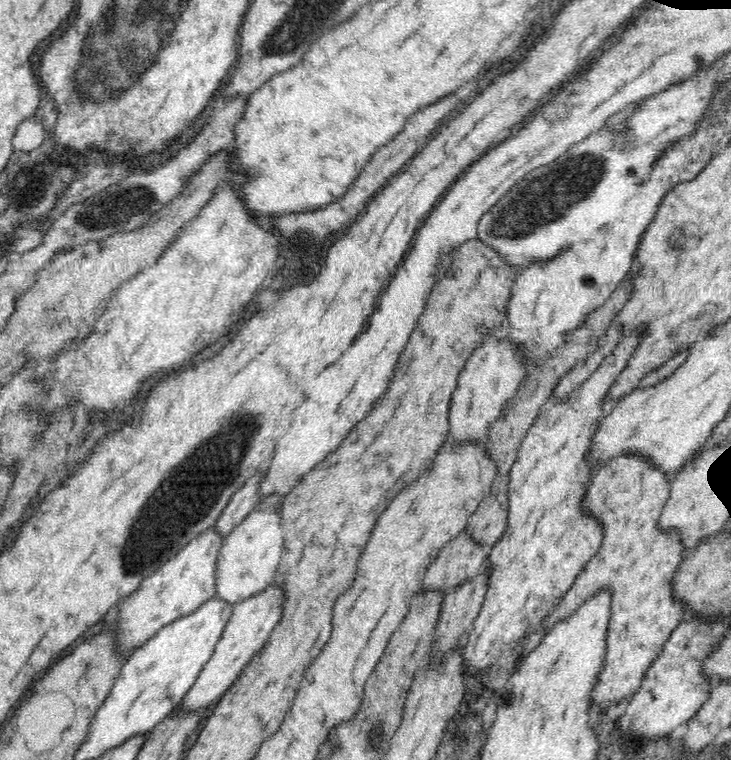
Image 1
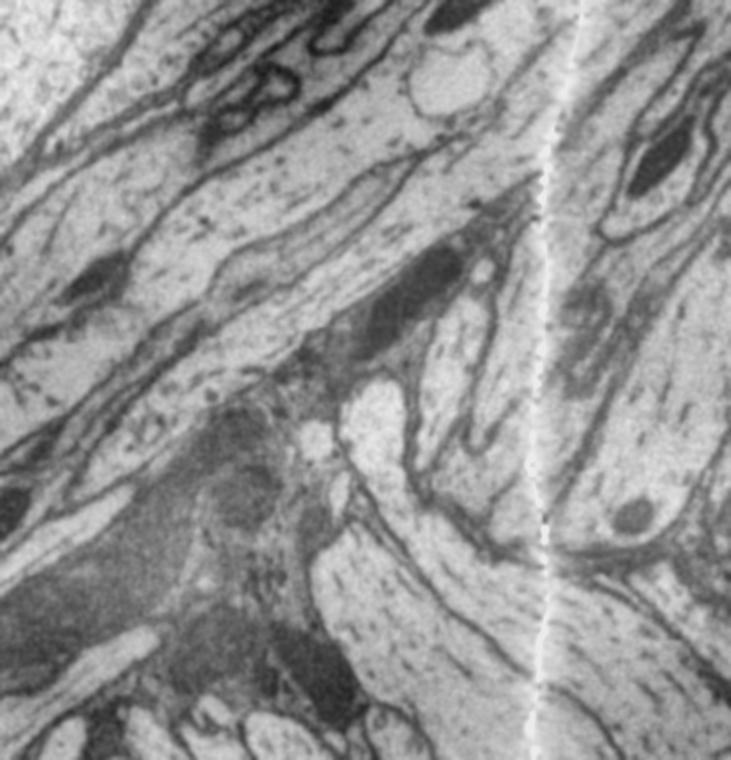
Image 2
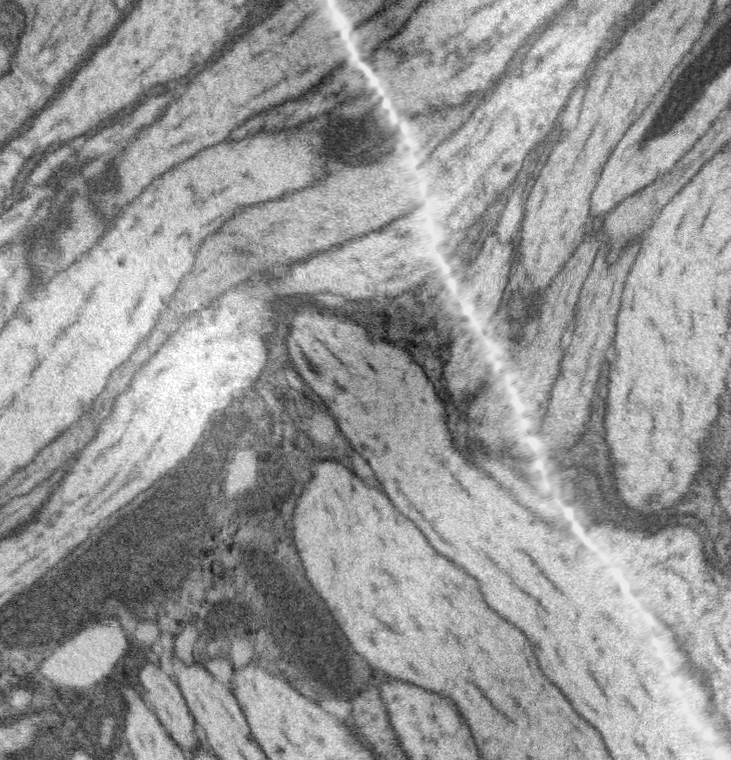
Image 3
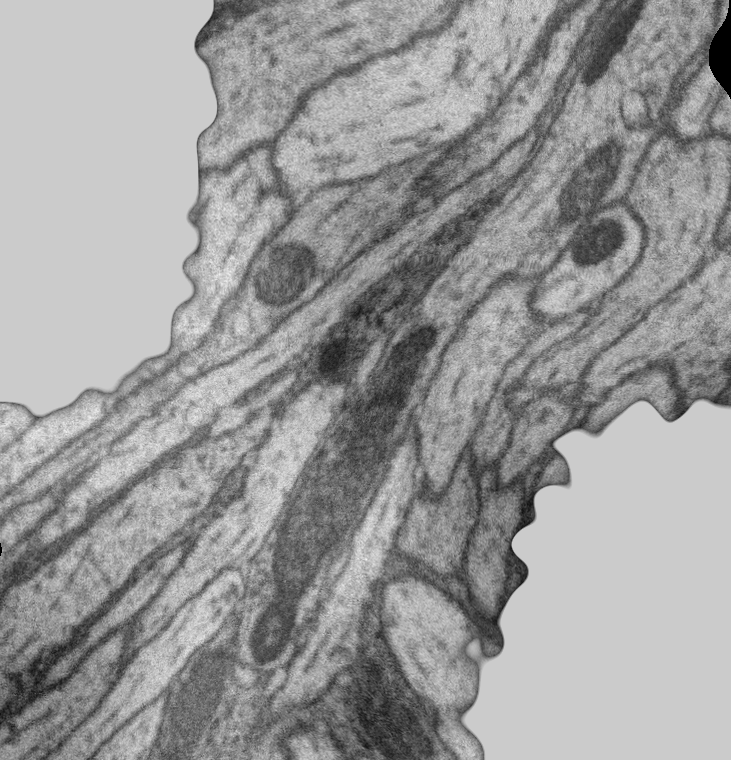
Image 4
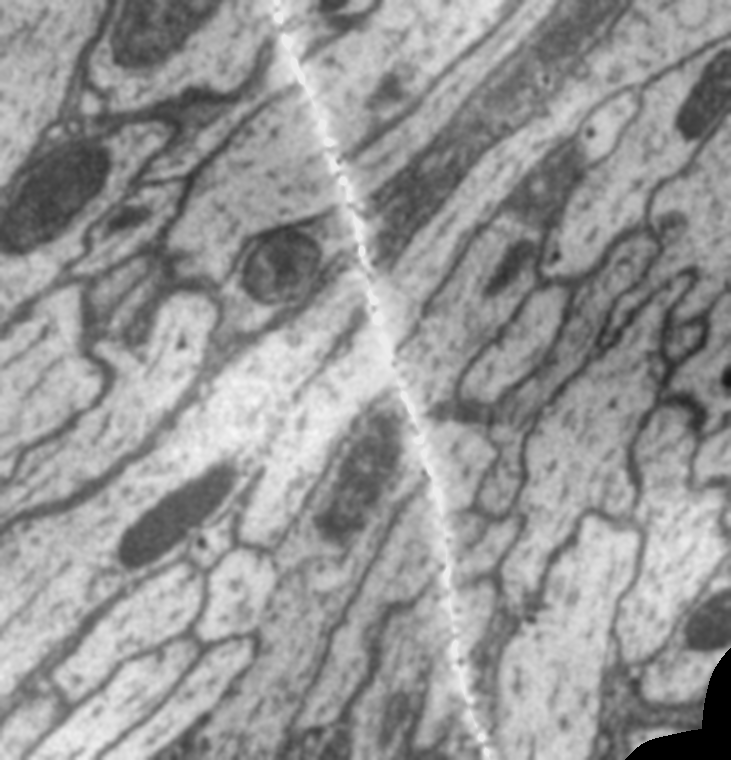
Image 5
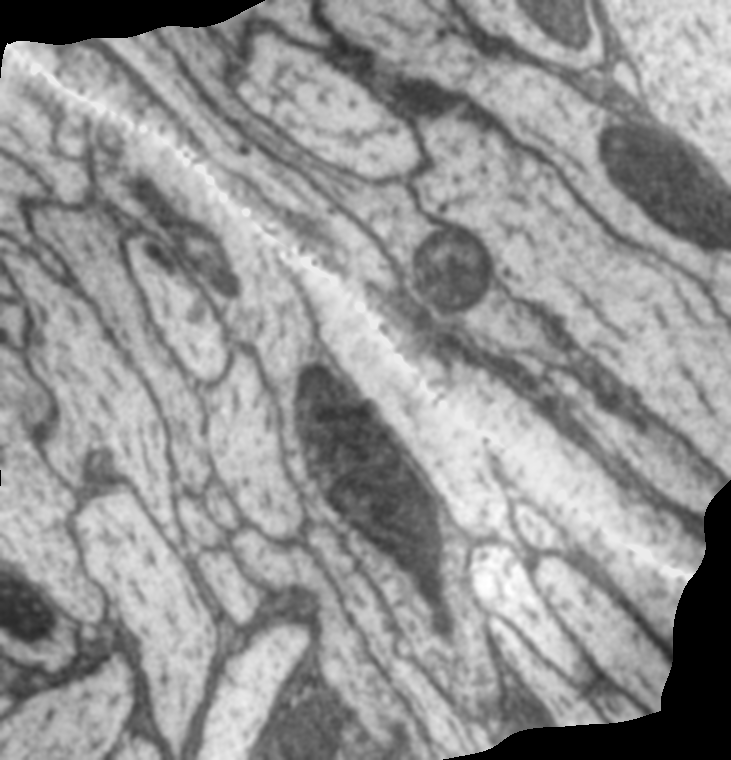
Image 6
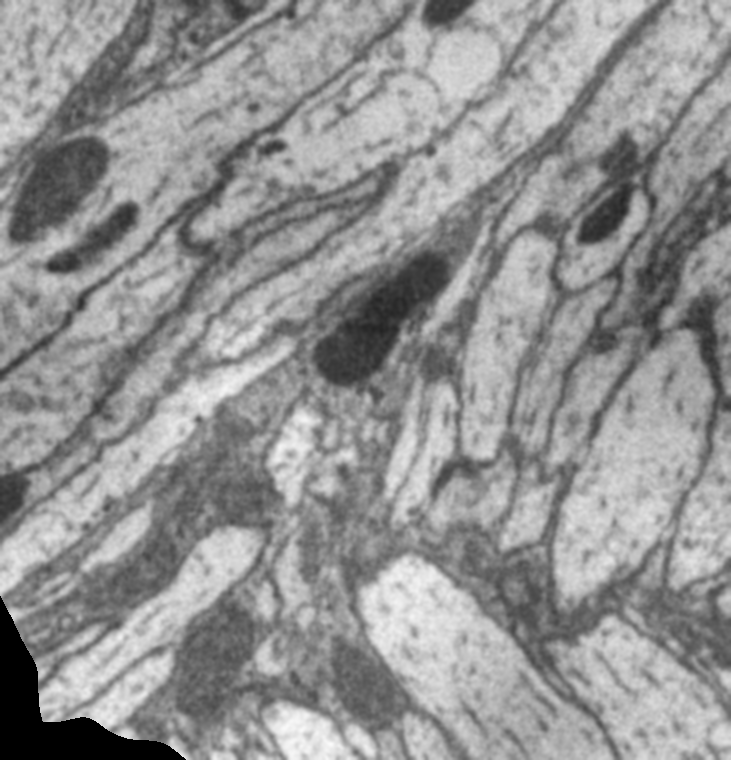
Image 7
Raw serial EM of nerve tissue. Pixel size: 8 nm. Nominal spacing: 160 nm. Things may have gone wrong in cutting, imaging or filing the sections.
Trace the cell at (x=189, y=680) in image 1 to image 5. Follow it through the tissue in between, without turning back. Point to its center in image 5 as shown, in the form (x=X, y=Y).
(x=141, y=684)

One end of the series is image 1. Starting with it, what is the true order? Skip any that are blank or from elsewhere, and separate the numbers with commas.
1, 5, 6, 4, 7, 2, 3

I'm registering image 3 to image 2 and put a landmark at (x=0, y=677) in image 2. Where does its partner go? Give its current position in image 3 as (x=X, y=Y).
(x=49, y=657)

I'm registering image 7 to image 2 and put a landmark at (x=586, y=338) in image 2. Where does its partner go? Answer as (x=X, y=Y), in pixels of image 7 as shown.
(x=571, y=349)

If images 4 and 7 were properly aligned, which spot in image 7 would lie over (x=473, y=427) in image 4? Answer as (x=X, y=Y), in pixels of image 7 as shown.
(x=492, y=461)

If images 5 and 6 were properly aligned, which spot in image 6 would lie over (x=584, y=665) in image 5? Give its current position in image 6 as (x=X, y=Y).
(x=150, y=654)

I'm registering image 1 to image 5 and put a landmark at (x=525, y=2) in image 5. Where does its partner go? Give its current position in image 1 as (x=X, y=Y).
(x=528, y=25)

